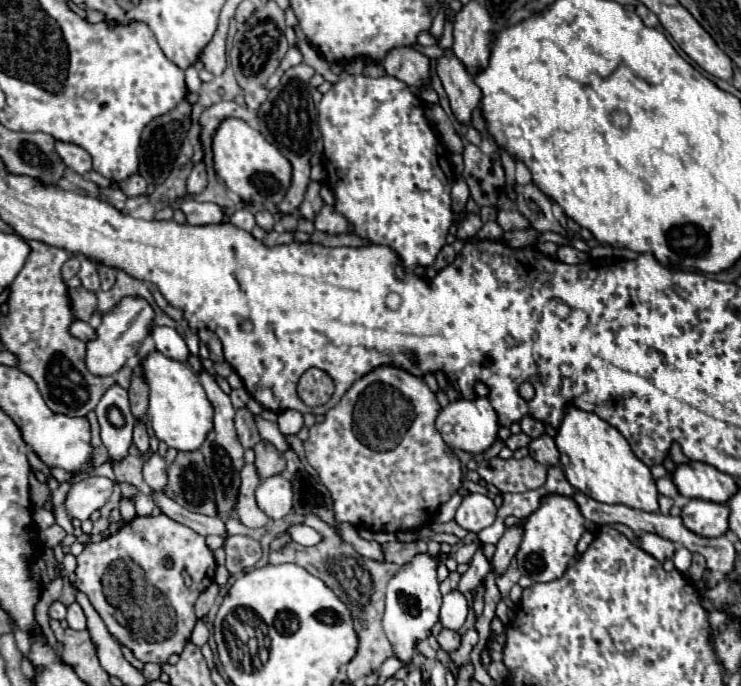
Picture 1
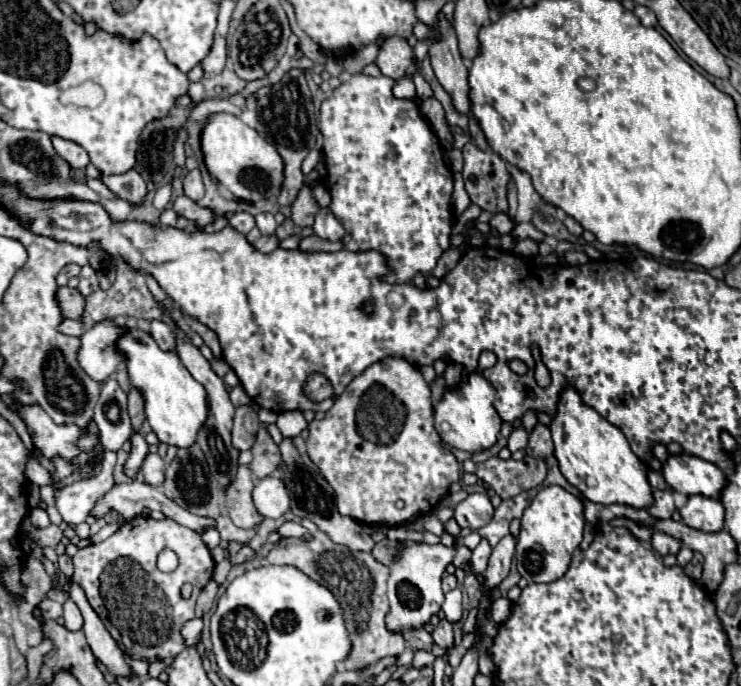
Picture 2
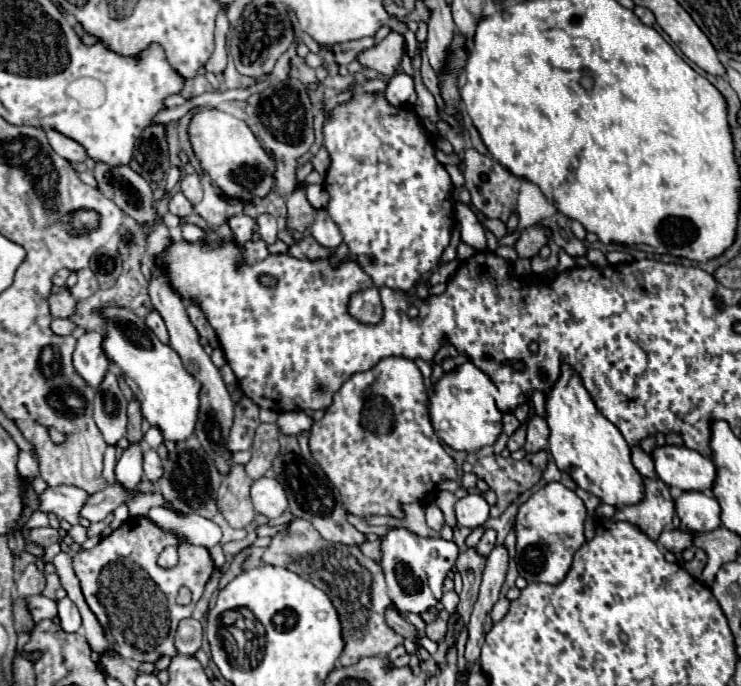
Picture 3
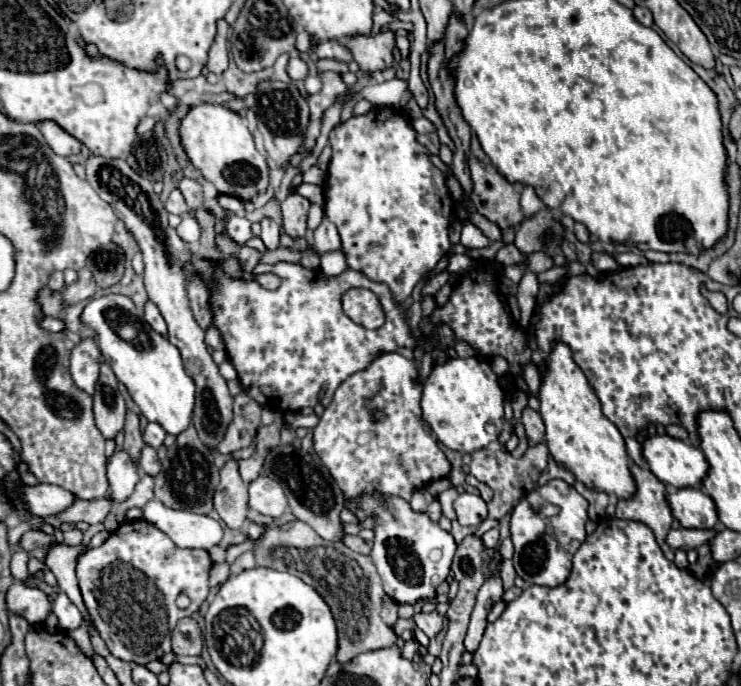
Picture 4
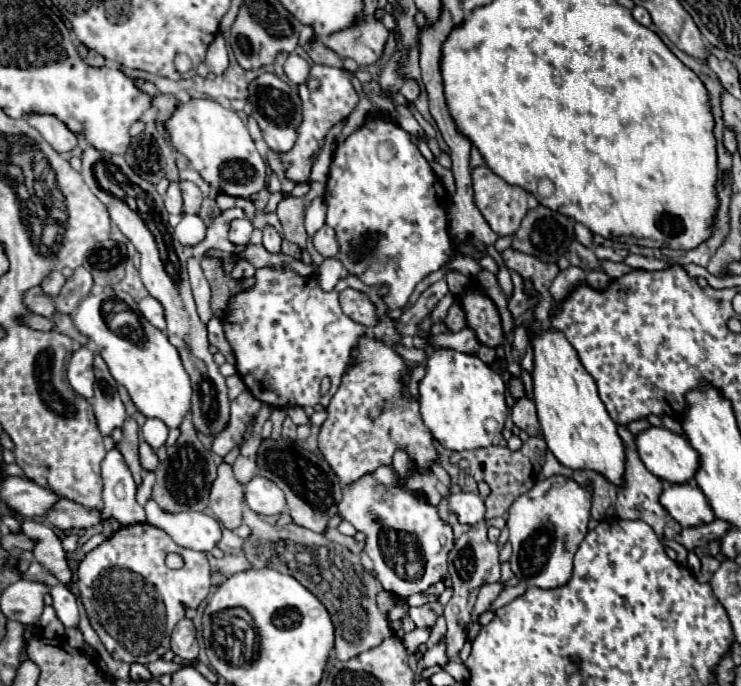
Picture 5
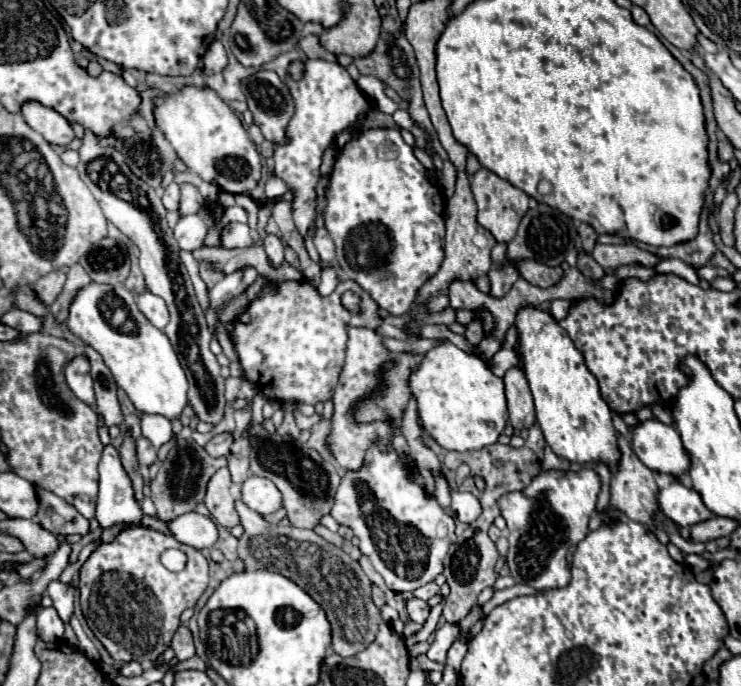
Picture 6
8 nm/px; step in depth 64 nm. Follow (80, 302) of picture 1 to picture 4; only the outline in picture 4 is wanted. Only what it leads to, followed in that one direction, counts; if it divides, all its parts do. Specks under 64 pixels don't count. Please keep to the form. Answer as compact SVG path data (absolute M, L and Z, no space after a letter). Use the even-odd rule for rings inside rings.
M44 288L44 290L38 292L38 298L36 298L36 300L38 300L40 310L44 312L44 316L54 316L54 318L58 318L60 312L64 310L60 292L52 292L52 290Z

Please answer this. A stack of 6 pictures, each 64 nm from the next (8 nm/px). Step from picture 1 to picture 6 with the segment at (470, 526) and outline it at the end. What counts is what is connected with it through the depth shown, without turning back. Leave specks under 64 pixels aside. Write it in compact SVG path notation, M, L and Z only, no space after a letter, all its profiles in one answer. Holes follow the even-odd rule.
M452 490L450 508L454 510L454 514L460 522L474 522L482 512L480 502L478 502L476 496L472 496L468 492L456 492L456 490Z

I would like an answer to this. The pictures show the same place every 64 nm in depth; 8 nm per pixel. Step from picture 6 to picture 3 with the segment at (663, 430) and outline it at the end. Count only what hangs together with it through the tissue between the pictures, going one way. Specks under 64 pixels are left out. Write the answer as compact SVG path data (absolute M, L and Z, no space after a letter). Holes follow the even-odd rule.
M664 444L664 446L654 446L650 456L654 460L656 476L664 484L674 486L682 492L688 490L702 492L712 488L716 466L712 464L710 458L702 456L700 452L684 446Z

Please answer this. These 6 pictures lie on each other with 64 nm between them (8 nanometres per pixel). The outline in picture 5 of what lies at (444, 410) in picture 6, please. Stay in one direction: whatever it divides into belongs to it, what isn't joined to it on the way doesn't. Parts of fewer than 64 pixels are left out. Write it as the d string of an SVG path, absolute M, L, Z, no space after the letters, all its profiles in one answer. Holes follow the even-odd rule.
M438 348L434 350L428 360L426 360L426 374L418 382L418 402L420 402L420 412L422 420L432 432L432 436L448 450L474 450L474 448L484 448L490 446L494 436L502 432L504 420L508 416L508 406L506 406L506 384L498 372L492 372L490 366L486 366L478 356L474 354L464 354L456 352L452 348Z

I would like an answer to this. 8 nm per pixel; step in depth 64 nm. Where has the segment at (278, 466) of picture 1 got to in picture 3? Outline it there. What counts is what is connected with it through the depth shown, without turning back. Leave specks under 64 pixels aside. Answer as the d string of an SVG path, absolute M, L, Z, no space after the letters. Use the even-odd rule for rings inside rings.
M260 424L258 426L256 442L252 446L252 460L244 466L246 468L246 476L250 480L262 478L266 474L266 470L270 468L274 456L280 450L278 436L280 436L278 424Z

